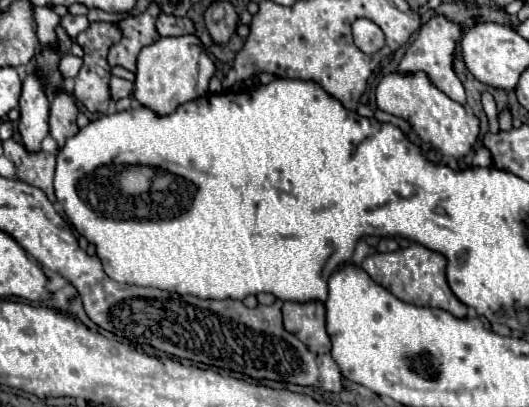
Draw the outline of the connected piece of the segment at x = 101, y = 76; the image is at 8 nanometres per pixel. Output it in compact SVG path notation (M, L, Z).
M91 23L91 27L77 35L77 43L85 51L83 65L75 77L75 91L73 95L91 111L91 113L105 113L111 103L109 95L109 79L111 79L111 67L107 65L107 51L113 43L117 43L121 37L119 29L113 23Z

